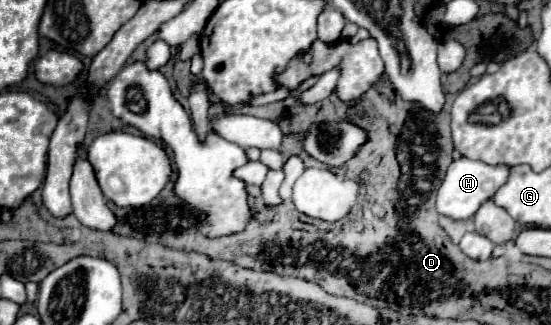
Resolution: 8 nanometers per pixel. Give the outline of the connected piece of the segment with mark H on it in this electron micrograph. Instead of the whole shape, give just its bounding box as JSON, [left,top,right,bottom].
[436,157,510,219]

